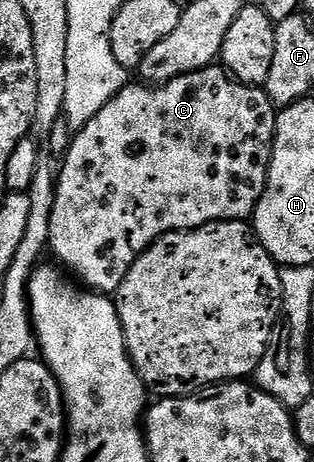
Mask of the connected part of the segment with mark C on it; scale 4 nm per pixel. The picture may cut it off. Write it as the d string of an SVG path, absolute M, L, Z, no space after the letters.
M209 67L193 73L183 73L181 77L167 81L165 85L127 84L84 127L78 130L71 138L67 153L63 154L64 166L59 166L56 179L54 215L50 215L50 239L48 240L50 253L57 257L55 260L77 282L83 283L89 290L97 293L112 295L122 283L122 279L126 279L130 267L134 267L138 258L159 237L165 237L167 233L180 233L184 229L213 225L216 221L248 221L252 212L258 207L258 199L262 199L268 182L272 144L276 138L277 112L277 106L272 104L272 100L268 98L263 88L243 85L223 67Z

